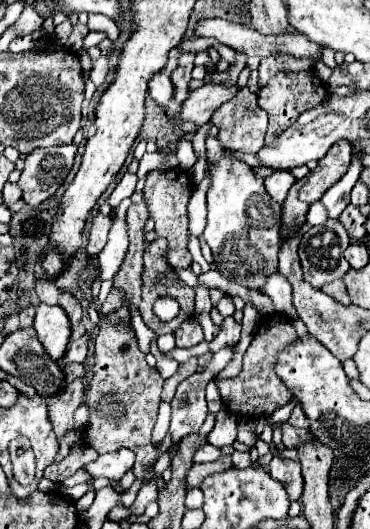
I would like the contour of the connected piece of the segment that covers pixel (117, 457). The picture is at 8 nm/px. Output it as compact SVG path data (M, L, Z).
M118 450L110 454L100 454L94 462L86 464L84 470L92 478L108 478L108 480L120 480L134 464L134 452L132 450Z

